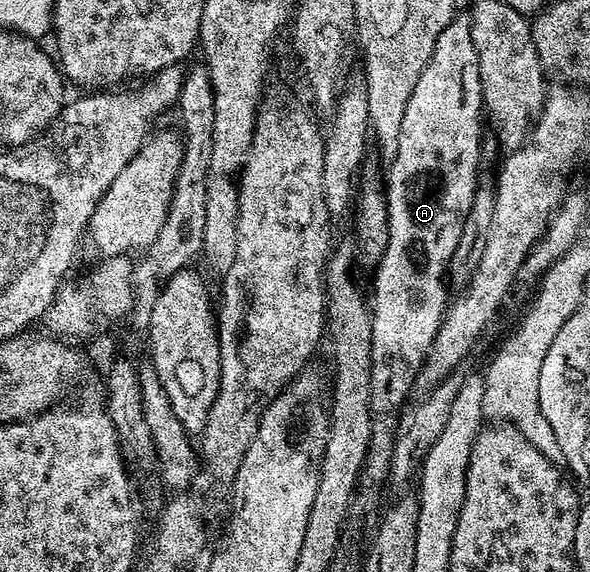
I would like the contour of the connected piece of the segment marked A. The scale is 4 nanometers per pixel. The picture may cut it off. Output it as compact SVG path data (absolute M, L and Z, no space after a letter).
M455 16L437 37L432 56L408 97L396 158L384 174L388 248L384 248L384 256L372 274L371 415L390 414L401 408L442 323L448 305L444 281L448 263L479 181L478 120L483 116L470 19Z

